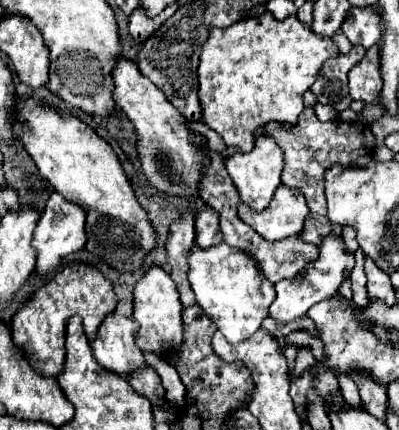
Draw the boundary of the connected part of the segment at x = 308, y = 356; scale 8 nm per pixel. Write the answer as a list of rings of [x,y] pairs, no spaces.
[[[304,346],[304,350],[300,350],[300,354],[296,356],[296,370],[292,370],[292,374],[288,374],[288,380],[294,382],[296,378],[300,378],[300,374],[304,374],[304,370],[316,366],[316,358],[312,354],[312,350],[308,346]]]

